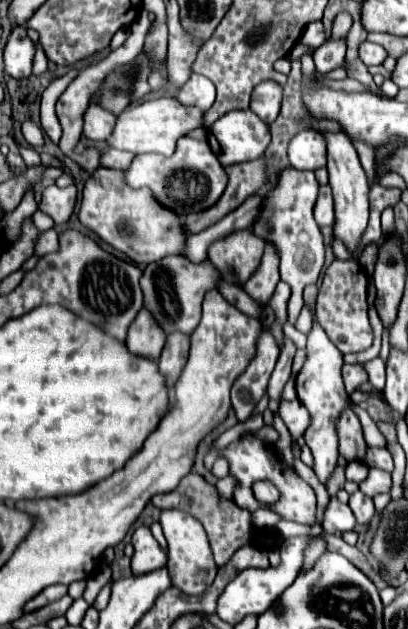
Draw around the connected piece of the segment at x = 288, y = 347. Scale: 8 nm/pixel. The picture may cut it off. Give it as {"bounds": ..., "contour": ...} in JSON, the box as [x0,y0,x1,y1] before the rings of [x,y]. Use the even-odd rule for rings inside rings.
{"bounds":[268,338,296,400],"contour":[[[286,338],[286,340],[284,340],[284,346],[282,346],[282,350],[280,350],[276,368],[274,368],[274,372],[272,372],[270,384],[268,384],[268,394],[270,394],[270,398],[280,400],[280,392],[282,392],[284,384],[286,384],[288,378],[290,378],[294,352],[296,352],[296,344],[294,344],[290,338]]]}

